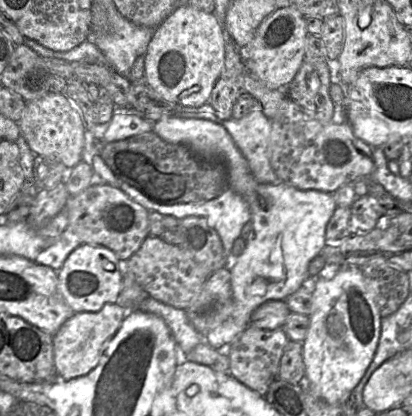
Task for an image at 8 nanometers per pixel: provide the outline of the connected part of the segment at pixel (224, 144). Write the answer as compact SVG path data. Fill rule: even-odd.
M180 116L162 117L153 124L154 131L164 140L187 146L203 158L219 158L225 165L228 187L241 195L249 205L253 229L243 252L231 259L230 270L233 298L231 315L204 335L214 349L229 347L249 325L252 313L269 300L285 300L309 279L309 262L321 253L326 240L326 227L337 204L333 194L316 189L302 190L285 182L258 182L249 164L229 132L209 119Z

